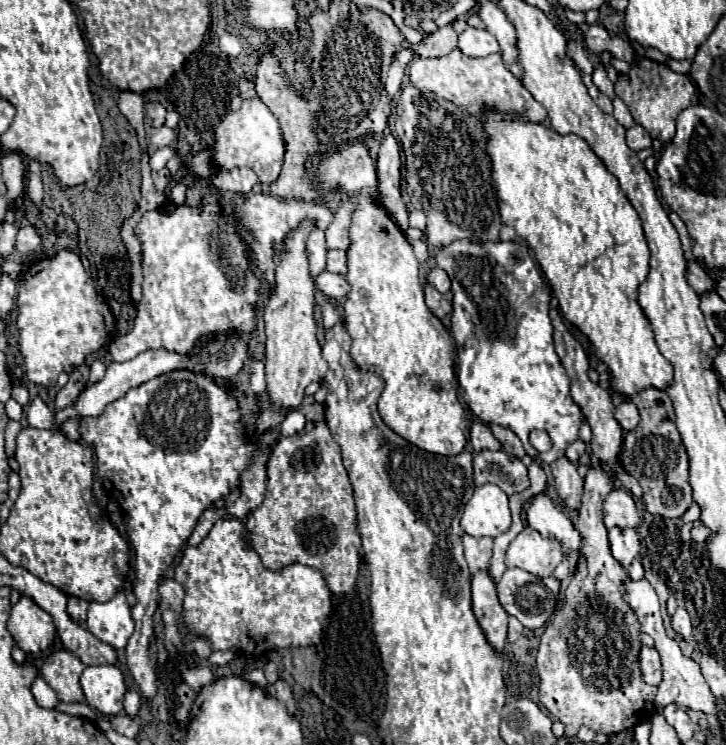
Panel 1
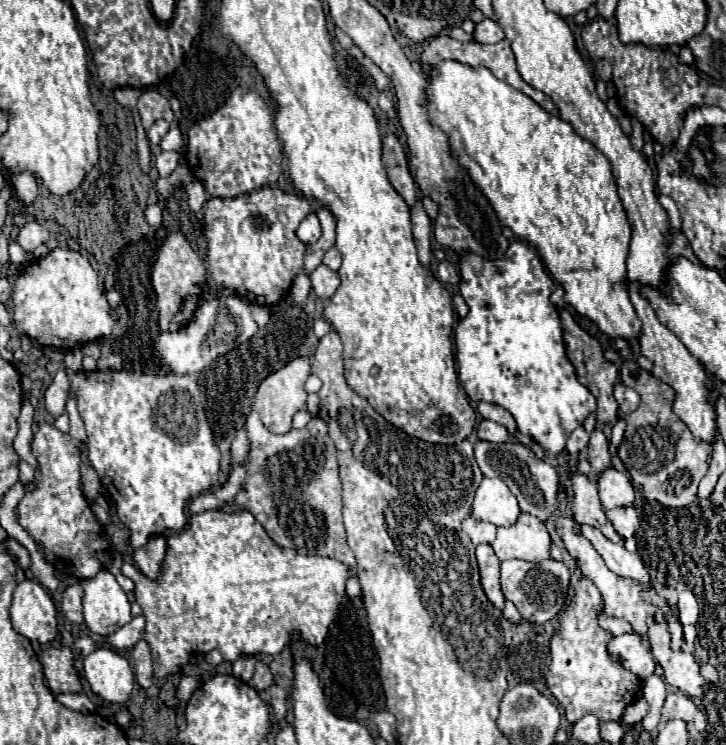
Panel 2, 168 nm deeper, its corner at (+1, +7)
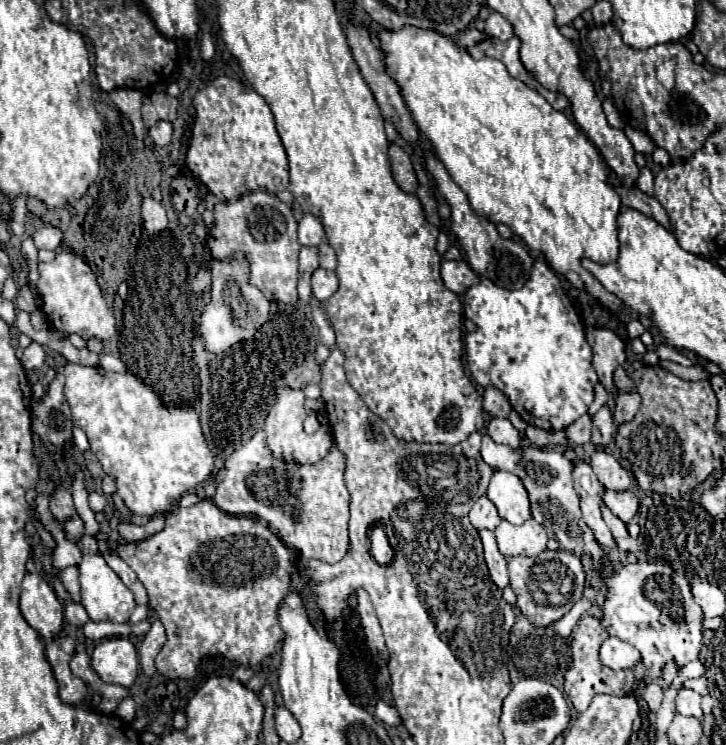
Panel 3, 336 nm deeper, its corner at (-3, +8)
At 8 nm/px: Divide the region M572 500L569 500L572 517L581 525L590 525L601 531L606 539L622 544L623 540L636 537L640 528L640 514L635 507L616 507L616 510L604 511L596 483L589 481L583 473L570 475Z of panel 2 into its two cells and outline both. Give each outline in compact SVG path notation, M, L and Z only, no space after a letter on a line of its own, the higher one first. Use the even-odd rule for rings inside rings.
M583 473L570 475L572 500L569 500L572 517L581 525L590 525L601 531L606 539L622 544L623 540L617 536L613 524L607 519L606 511L601 508L601 501L596 483L589 481L589 477Z
M616 507L616 510L607 511L606 516L619 538L626 540L636 537L640 528L640 514L635 507Z

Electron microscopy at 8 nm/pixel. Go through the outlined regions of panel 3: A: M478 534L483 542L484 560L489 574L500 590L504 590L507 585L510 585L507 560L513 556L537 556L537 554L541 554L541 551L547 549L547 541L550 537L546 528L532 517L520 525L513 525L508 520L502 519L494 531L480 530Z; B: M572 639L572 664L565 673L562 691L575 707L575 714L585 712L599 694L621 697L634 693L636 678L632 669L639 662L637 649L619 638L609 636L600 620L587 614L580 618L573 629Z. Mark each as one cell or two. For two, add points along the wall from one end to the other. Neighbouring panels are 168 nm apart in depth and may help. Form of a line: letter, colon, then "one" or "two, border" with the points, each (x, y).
A: two, border (494, 531), (493, 535), (497, 547), (507, 559)
B: two, border (609, 636), (600, 644), (598, 651), (600, 661), (612, 669), (631, 669)

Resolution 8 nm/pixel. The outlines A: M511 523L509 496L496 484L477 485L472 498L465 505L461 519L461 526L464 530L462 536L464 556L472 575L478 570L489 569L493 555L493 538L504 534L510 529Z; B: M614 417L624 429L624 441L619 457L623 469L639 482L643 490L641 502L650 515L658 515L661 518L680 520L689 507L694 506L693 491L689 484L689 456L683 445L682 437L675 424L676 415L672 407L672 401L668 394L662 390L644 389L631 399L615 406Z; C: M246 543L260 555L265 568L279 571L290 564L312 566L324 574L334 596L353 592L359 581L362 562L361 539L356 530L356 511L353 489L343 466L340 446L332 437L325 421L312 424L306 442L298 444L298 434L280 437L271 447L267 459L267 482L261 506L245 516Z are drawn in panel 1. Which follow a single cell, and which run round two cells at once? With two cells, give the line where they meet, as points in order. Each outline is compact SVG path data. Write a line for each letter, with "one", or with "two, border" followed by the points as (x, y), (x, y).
A: two, border (464, 533), (476, 537), (490, 536), (492, 538)
B: two, border (631, 398), (639, 413), (639, 419), (633, 429), (625, 432)
C: one

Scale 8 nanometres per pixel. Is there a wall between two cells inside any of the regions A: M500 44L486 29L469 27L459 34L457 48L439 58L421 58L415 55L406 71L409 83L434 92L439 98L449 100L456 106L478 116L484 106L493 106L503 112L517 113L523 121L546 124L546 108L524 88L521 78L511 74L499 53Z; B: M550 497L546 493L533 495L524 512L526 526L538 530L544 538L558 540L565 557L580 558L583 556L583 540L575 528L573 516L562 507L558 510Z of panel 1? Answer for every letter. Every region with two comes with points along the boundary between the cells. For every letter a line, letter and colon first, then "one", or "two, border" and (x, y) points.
A: two, border (457, 46), (463, 53), (476, 57), (489, 53), (498, 53)
B: one

